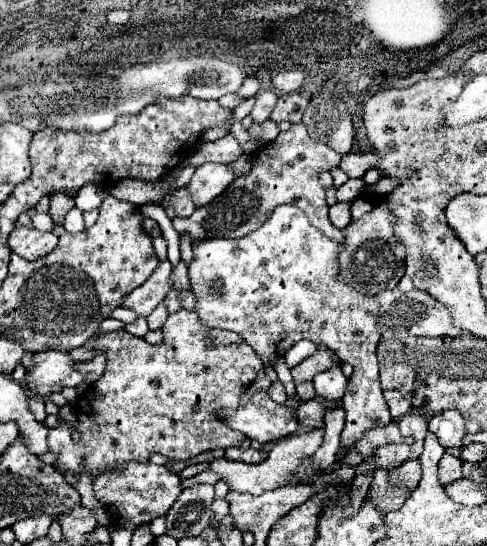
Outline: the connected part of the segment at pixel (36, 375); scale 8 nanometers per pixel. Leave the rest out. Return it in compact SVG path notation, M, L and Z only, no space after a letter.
M36 352L32 364L26 368L24 376L26 388L38 396L48 396L60 392L66 386L76 388L82 384L82 374L76 372L76 362L68 352Z

